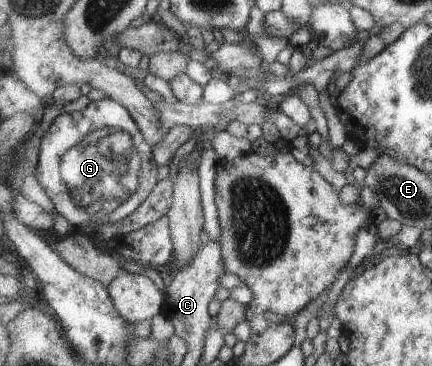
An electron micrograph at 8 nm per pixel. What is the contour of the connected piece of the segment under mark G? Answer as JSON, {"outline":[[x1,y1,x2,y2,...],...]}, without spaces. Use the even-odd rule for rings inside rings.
{"outline":[[110,97,91,101,83,110,64,112,55,119,39,145,37,180,55,203,55,211,75,228,76,234,88,221,95,225,113,224,130,217,155,190,158,163,144,136,128,108]]}

